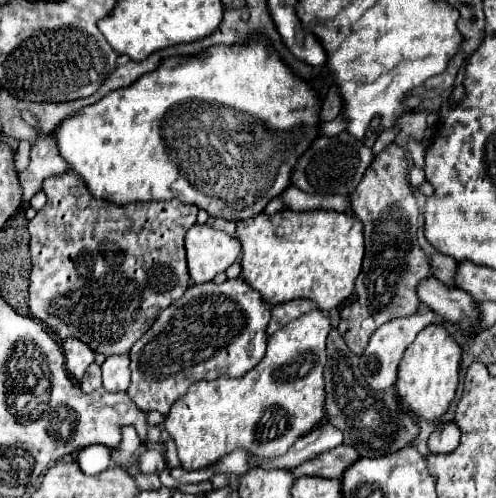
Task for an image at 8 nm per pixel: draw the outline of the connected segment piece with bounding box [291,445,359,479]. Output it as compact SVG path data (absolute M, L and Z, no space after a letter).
M337 445L335 449L329 449L327 453L319 453L319 457L313 457L311 461L305 461L303 465L291 469L295 477L303 475L317 475L317 477L329 477L339 479L343 471L359 459L359 453L349 445Z

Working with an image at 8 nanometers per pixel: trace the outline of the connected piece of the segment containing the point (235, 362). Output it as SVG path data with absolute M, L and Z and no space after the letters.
M239 277L239 279L233 279L233 281L227 279L227 281L221 283L221 285L217 285L217 283L191 285L181 299L177 299L171 307L167 307L163 313L159 313L155 325L131 347L131 351L129 351L129 357L131 357L131 385L129 385L129 389L127 389L127 395L133 399L133 403L135 403L141 411L145 411L145 413L147 413L147 411L159 411L159 413L167 415L169 409L171 409L171 405L187 391L187 387L189 387L191 383L201 381L201 379L217 379L217 377L221 377L221 375L225 375L225 377L243 377L243 375L251 369L251 365L255 365L255 363L259 363L259 361L263 359L265 347L267 347L267 333L265 333L265 329L267 329L267 323L269 323L269 317L271 317L271 305L265 305L265 303L261 301L259 293L257 293L257 291L251 291L251 287L247 287L247 285L243 285L243 283L245 283L245 281L241 281L241 277Z

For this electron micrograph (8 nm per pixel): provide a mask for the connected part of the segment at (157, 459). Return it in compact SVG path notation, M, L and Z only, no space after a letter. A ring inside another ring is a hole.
M147 449L143 457L139 457L139 471L141 473L161 473L165 469L165 459L159 451Z

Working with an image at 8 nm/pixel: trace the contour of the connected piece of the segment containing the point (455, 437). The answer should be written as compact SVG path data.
M443 423L429 437L429 443L427 443L429 453L435 453L435 455L453 453L459 445L459 439L461 439L459 427L455 423Z

